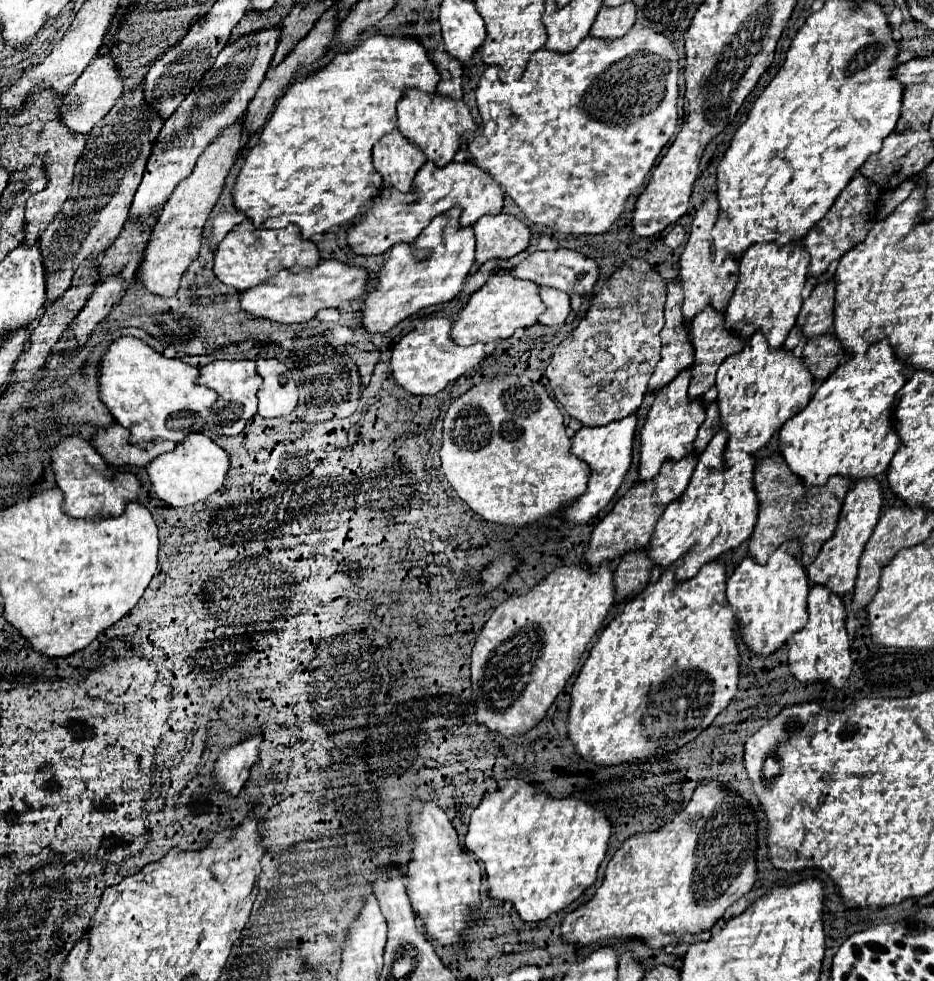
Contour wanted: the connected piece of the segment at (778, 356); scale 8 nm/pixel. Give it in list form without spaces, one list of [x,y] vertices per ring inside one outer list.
[[[757,330],[737,354],[725,358],[717,370],[721,426],[729,432],[727,450],[757,452],[769,438],[797,412],[801,412],[813,394],[815,378],[809,374],[805,360],[791,350],[769,350],[761,330]]]

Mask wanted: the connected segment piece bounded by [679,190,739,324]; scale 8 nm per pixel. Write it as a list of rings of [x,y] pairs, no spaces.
[[[709,190],[705,192],[705,200],[701,204],[701,208],[695,212],[695,218],[693,218],[693,230],[691,230],[691,236],[689,236],[689,242],[681,254],[681,260],[679,260],[679,278],[681,278],[681,284],[683,284],[683,294],[685,294],[685,300],[683,300],[683,318],[685,322],[689,324],[693,320],[693,316],[703,310],[705,306],[713,306],[715,310],[721,310],[727,306],[733,290],[735,290],[735,284],[737,284],[737,278],[739,278],[739,262],[731,256],[727,256],[721,266],[717,266],[713,262],[713,240],[711,240],[711,228],[713,224],[717,222],[717,216],[719,216],[719,200],[717,200],[717,194],[715,190]]]

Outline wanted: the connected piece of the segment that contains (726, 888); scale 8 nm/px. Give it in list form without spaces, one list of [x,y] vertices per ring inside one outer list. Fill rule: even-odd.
[[[699,782],[685,810],[653,832],[633,834],[607,864],[603,884],[595,896],[563,918],[561,936],[571,944],[591,944],[607,936],[641,938],[651,948],[667,946],[675,936],[711,928],[723,912],[749,892],[757,880],[757,818],[743,796],[721,782]]]

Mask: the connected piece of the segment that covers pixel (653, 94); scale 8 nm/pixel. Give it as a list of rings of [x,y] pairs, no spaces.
[[[633,26],[625,36],[609,40],[609,38],[595,38],[585,36],[579,46],[567,54],[551,52],[551,50],[538,50],[529,56],[527,68],[519,79],[508,79],[502,73],[500,66],[491,65],[485,74],[481,76],[481,82],[477,86],[477,108],[483,118],[483,128],[477,136],[469,142],[469,152],[473,156],[473,164],[481,170],[487,170],[505,190],[507,196],[513,198],[513,202],[523,210],[529,222],[543,224],[547,228],[553,228],[555,232],[563,234],[601,234],[607,232],[613,222],[619,218],[619,214],[625,208],[627,198],[643,186],[647,174],[651,172],[659,152],[669,144],[669,140],[677,132],[677,98],[679,98],[679,54],[669,38],[665,34],[649,30],[649,28],[637,28]]]

